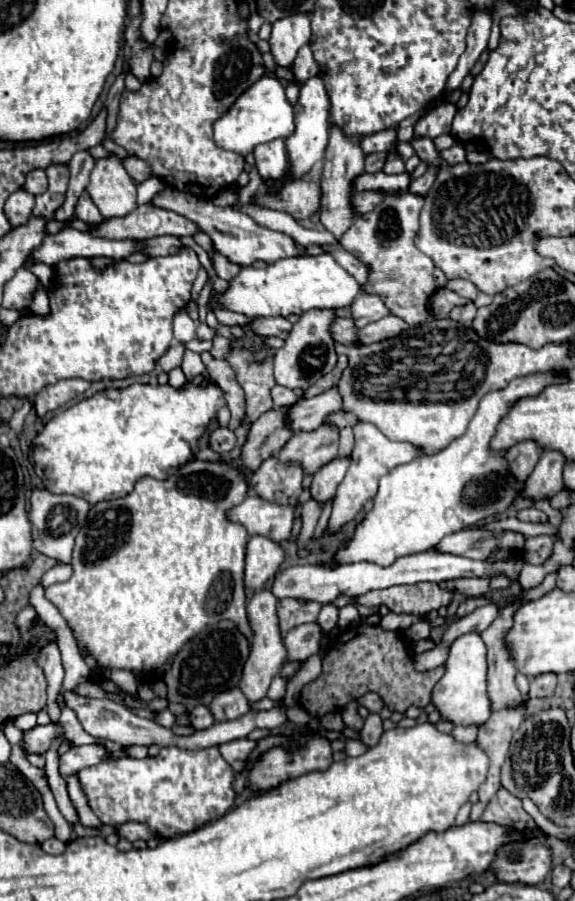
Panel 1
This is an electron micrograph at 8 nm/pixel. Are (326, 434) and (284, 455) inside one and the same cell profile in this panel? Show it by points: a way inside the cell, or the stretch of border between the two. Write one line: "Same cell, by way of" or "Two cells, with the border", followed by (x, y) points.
Same cell, by way of (292, 448)

